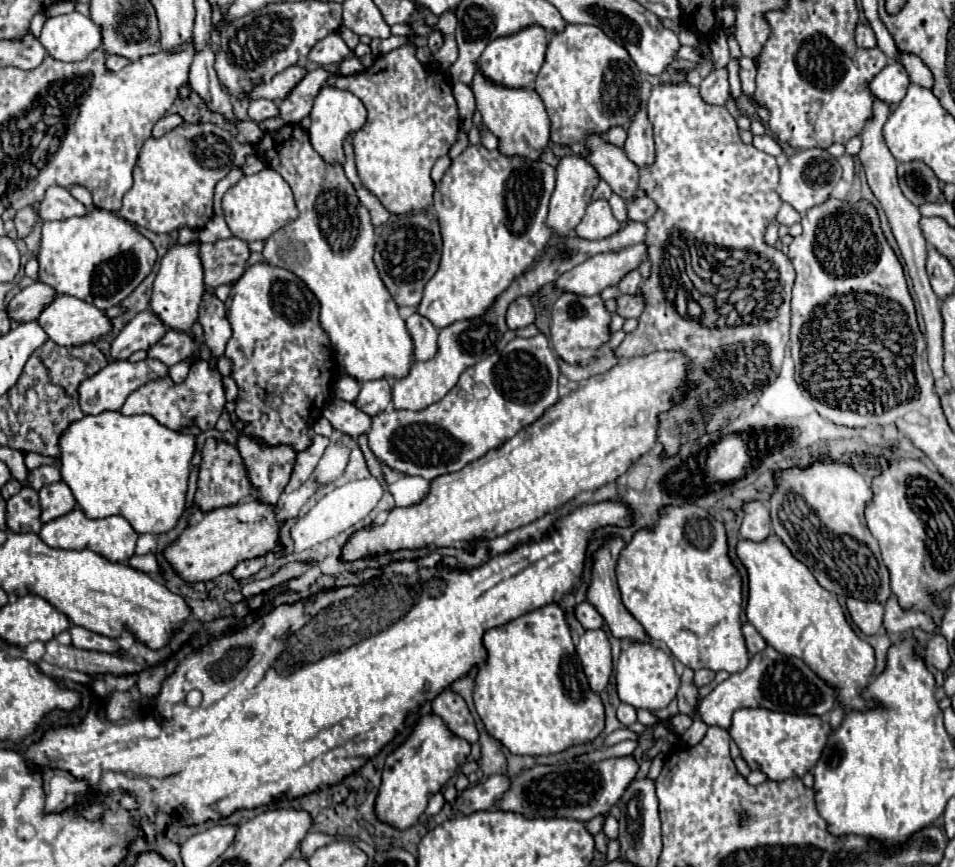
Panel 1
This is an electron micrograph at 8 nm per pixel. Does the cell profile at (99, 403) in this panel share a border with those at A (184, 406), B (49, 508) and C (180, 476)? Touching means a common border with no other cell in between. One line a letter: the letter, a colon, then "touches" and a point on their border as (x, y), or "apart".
A: touches (140, 387)
B: apart
C: touches (102, 411)

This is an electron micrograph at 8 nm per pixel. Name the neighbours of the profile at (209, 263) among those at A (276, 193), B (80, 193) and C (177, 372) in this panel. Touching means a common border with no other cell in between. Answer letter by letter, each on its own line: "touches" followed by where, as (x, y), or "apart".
A: touches (240, 238)
B: apart
C: apart

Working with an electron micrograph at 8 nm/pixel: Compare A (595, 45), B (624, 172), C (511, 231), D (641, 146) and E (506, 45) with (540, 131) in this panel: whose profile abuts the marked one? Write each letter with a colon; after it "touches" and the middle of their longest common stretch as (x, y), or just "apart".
A: touches (545, 111)
B: apart
C: touches (517, 155)
D: apart
E: touches (502, 85)

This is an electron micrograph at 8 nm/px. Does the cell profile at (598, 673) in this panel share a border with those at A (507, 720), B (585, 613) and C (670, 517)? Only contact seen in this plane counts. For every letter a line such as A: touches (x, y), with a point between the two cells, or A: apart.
A: touches (584, 673)
B: touches (593, 629)
C: apart

